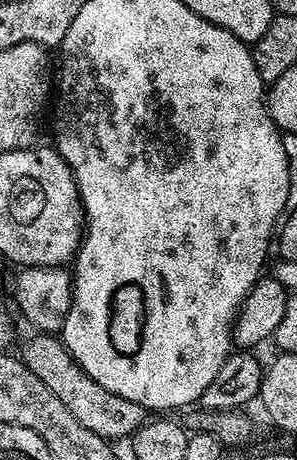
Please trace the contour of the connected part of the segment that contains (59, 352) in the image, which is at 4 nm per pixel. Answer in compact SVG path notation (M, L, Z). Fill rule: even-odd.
M35 334L35 337L24 346L21 358L53 395L69 409L69 414L81 422L81 426L93 430L101 439L108 442L126 441L142 424L149 419L148 409L142 408L137 402L129 402L129 398L121 398L121 394L113 394L105 390L87 371L71 357L69 350L63 345L62 339L55 334Z

